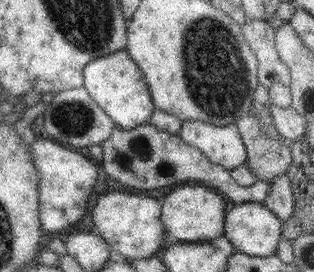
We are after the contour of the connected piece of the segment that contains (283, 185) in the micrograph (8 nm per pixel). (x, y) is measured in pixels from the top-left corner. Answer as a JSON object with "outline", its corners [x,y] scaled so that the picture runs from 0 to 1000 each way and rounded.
{"outline":[[[911,640],[869,651],[857,662],[857,706],[838,750],[911,816],[936,783],[936,721],[927,665]]]}

